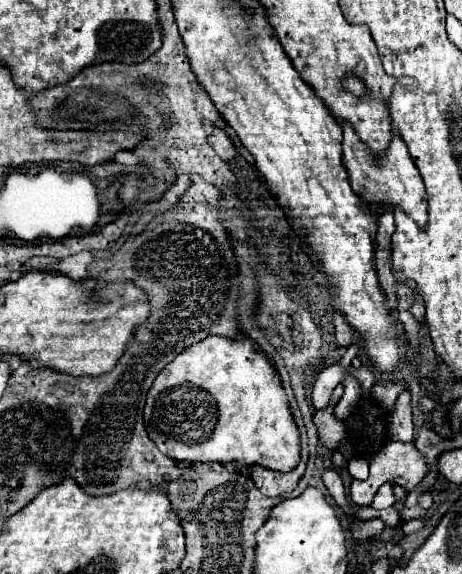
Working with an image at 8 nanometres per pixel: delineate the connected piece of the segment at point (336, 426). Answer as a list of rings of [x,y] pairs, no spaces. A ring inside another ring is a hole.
[[[334,389],[328,407],[314,411],[314,423],[316,423],[316,427],[318,427],[318,437],[320,437],[320,441],[322,441],[326,447],[330,447],[330,449],[336,449],[338,443],[340,443],[340,439],[346,435],[344,423],[334,417],[334,407],[336,407],[336,403],[340,401],[342,391],[344,391],[344,389]]]

